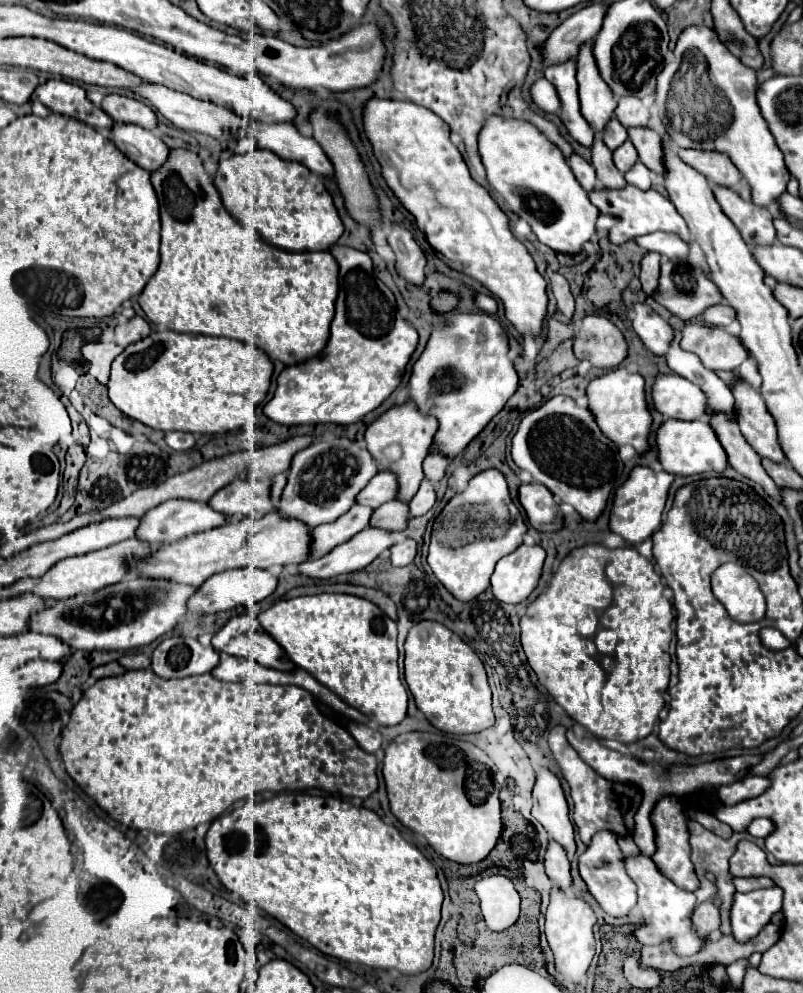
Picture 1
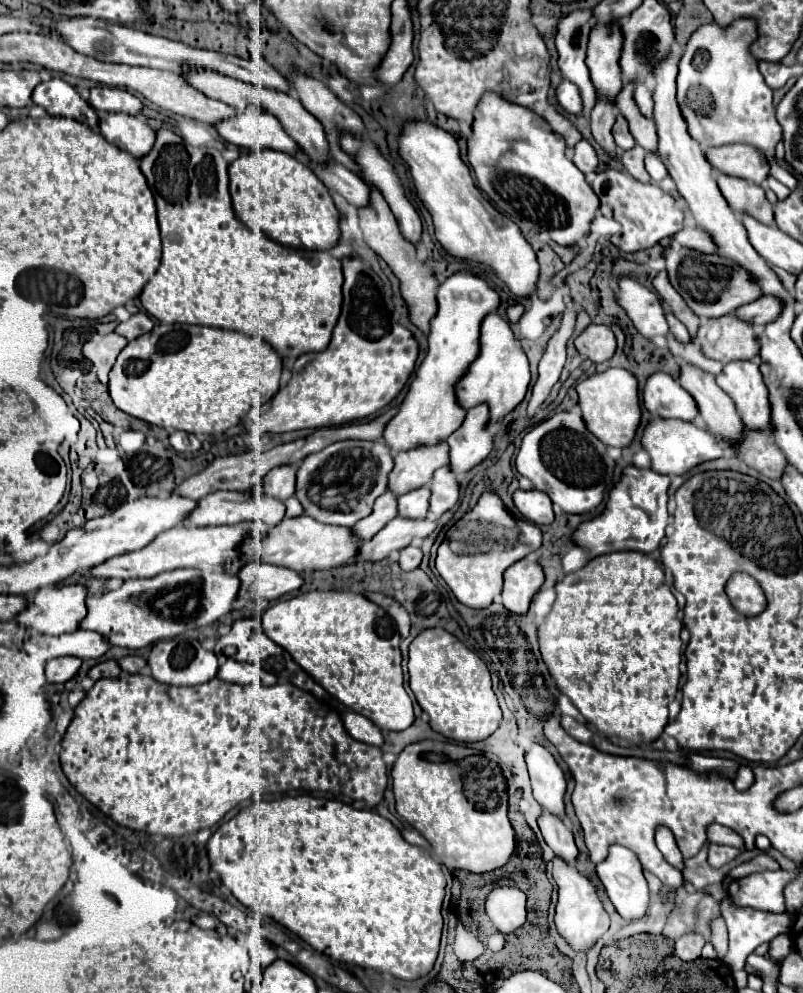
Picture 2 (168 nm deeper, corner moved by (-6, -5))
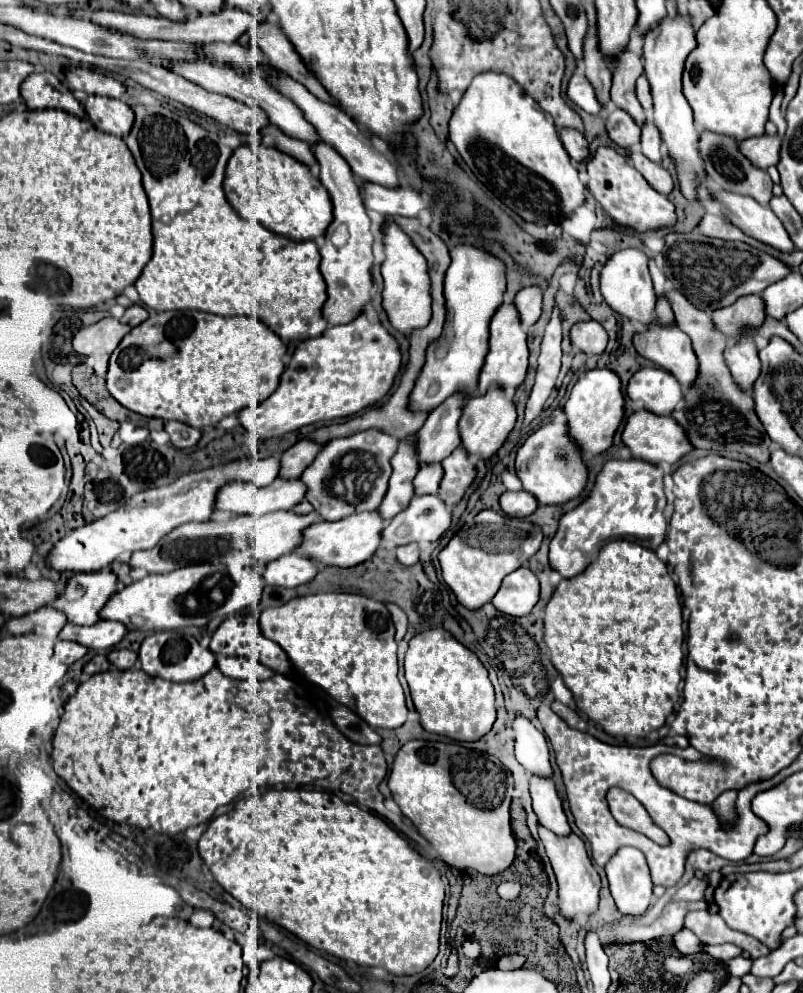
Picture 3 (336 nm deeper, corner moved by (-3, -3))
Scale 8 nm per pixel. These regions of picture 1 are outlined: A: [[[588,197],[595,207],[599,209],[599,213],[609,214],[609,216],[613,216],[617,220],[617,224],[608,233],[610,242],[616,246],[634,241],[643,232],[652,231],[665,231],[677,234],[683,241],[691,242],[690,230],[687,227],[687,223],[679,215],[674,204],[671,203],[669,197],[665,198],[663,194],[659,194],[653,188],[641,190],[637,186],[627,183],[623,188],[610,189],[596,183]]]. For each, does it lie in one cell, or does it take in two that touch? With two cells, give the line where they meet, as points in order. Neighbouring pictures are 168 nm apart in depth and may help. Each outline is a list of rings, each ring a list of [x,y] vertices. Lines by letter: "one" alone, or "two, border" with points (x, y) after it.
A: one

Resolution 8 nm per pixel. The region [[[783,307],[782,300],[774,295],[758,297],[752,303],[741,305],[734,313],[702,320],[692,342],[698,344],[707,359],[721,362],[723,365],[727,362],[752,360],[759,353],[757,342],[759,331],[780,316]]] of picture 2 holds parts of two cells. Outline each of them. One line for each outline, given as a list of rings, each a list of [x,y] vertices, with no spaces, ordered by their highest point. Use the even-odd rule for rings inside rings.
[[[768,294],[758,297],[752,303],[741,305],[734,311],[734,315],[761,330],[782,314],[783,307],[784,303],[780,298]]]
[[[729,313],[723,317],[702,320],[692,342],[698,344],[703,356],[707,359],[721,362],[723,365],[733,361],[749,361],[759,353],[757,337],[760,329],[750,322],[743,322],[740,318]]]

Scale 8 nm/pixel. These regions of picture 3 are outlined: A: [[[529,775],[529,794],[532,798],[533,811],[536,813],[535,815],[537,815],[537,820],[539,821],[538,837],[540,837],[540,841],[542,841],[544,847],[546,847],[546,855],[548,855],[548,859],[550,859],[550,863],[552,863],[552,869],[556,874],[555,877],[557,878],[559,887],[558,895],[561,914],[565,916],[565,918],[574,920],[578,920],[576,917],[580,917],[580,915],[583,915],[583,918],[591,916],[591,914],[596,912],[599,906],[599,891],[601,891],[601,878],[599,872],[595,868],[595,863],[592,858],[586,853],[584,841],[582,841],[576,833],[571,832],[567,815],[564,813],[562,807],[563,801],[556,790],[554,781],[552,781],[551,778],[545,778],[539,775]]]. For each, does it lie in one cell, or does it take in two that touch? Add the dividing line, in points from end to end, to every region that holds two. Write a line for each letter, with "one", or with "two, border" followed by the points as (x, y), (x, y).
A: two, border (539, 823), (557, 834), (562, 835), (571, 832)

